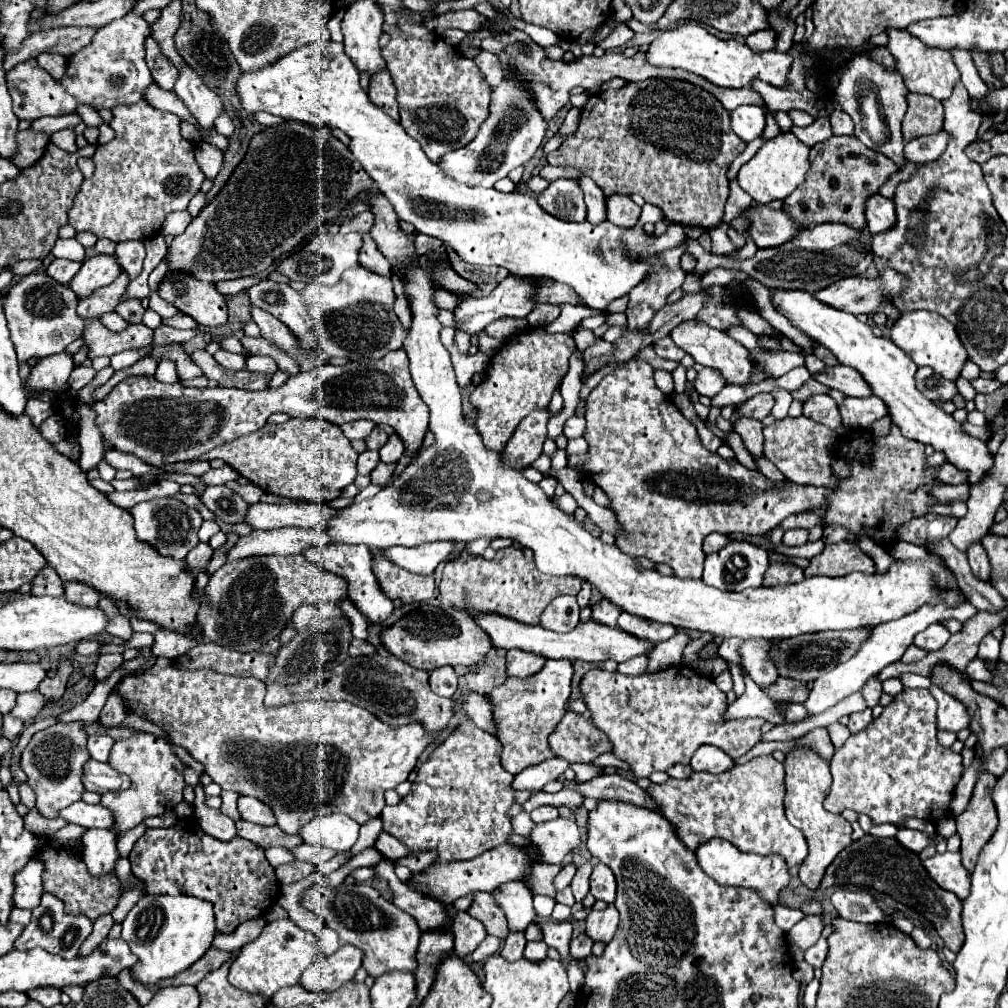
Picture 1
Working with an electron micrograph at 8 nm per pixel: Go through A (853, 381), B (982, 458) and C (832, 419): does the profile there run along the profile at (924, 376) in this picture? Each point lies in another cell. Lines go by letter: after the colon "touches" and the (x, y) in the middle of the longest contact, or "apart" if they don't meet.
A: apart
B: touches (918, 389)
C: apart

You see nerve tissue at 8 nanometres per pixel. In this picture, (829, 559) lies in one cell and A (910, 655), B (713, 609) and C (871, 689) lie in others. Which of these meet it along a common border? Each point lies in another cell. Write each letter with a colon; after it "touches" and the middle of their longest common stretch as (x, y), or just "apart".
A: apart
B: touches (841, 576)
C: apart

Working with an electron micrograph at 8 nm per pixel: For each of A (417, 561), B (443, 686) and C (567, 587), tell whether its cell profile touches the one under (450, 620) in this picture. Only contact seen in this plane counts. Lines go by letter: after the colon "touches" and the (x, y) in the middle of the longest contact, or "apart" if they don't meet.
A: apart
B: touches (441, 666)
C: touches (456, 607)

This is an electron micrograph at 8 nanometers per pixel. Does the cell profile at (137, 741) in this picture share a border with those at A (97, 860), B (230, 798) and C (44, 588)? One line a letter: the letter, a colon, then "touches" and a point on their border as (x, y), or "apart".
A: touches (111, 833)
B: apart
C: apart

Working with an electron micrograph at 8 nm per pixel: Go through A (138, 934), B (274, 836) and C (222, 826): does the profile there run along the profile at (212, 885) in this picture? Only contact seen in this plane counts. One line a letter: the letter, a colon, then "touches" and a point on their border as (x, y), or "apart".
A: touches (192, 896)
B: touches (251, 841)
C: touches (210, 834)

